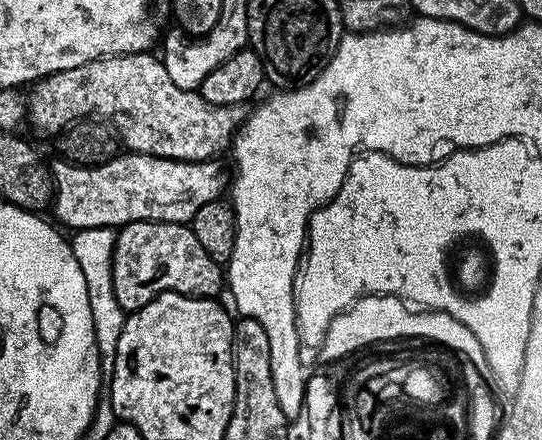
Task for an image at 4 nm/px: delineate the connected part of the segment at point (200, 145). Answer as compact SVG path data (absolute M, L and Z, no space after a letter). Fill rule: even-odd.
M141 51L131 55L113 55L88 65L76 65L76 69L64 69L38 80L29 88L30 99L25 100L28 127L38 135L57 137L70 126L90 116L112 121L121 146L127 152L138 151L142 155L155 155L161 159L175 159L185 163L199 163L205 159L221 156L221 151L231 146L234 136L246 124L246 103L223 103L215 105L204 101L198 91L180 89L172 82L168 69L157 54Z

